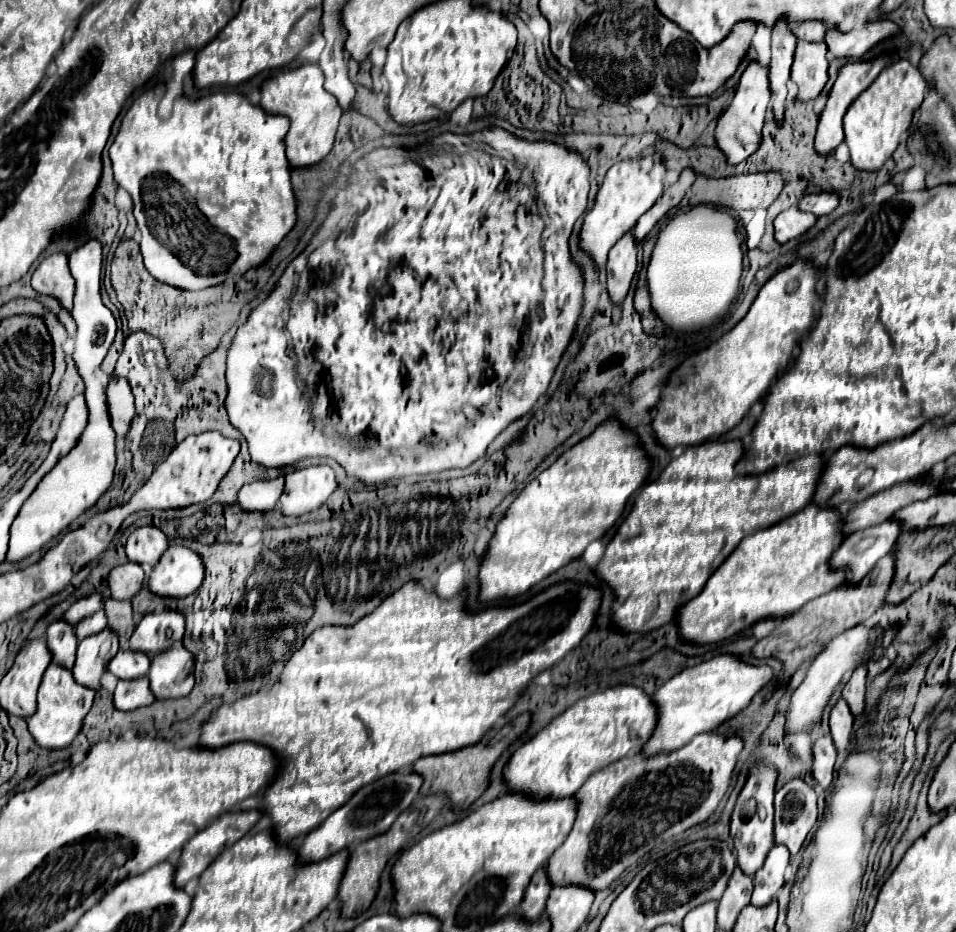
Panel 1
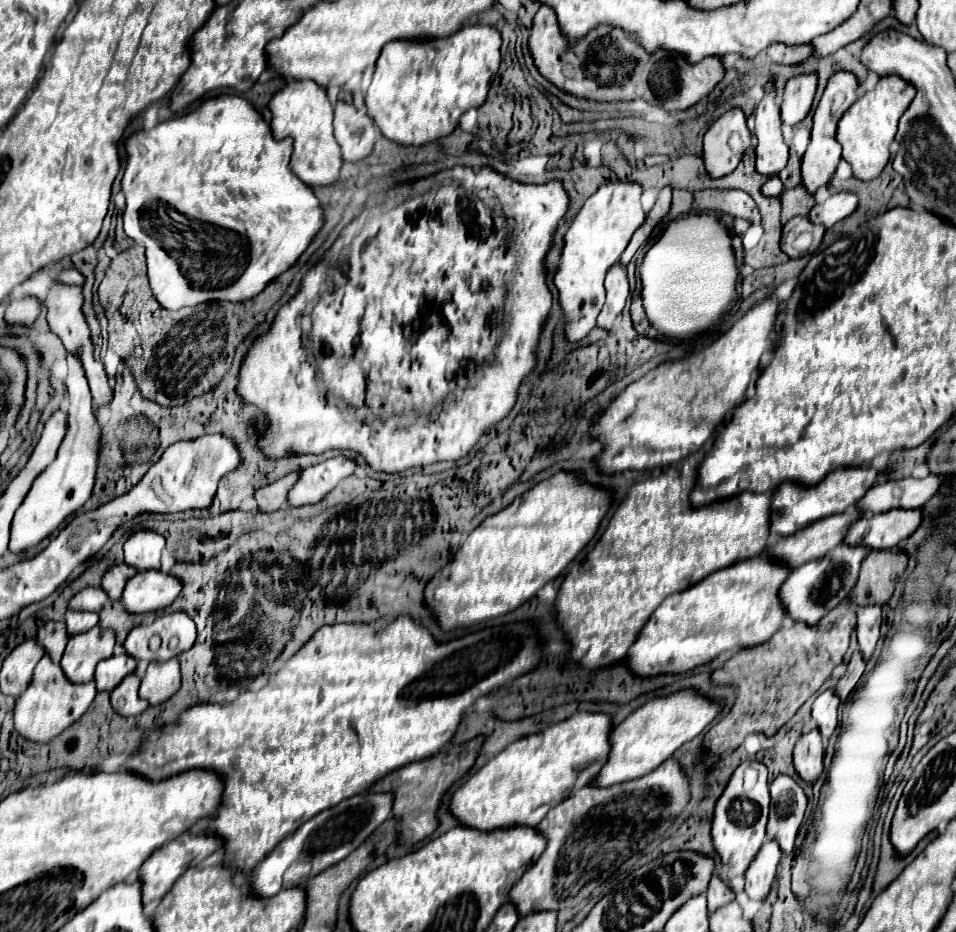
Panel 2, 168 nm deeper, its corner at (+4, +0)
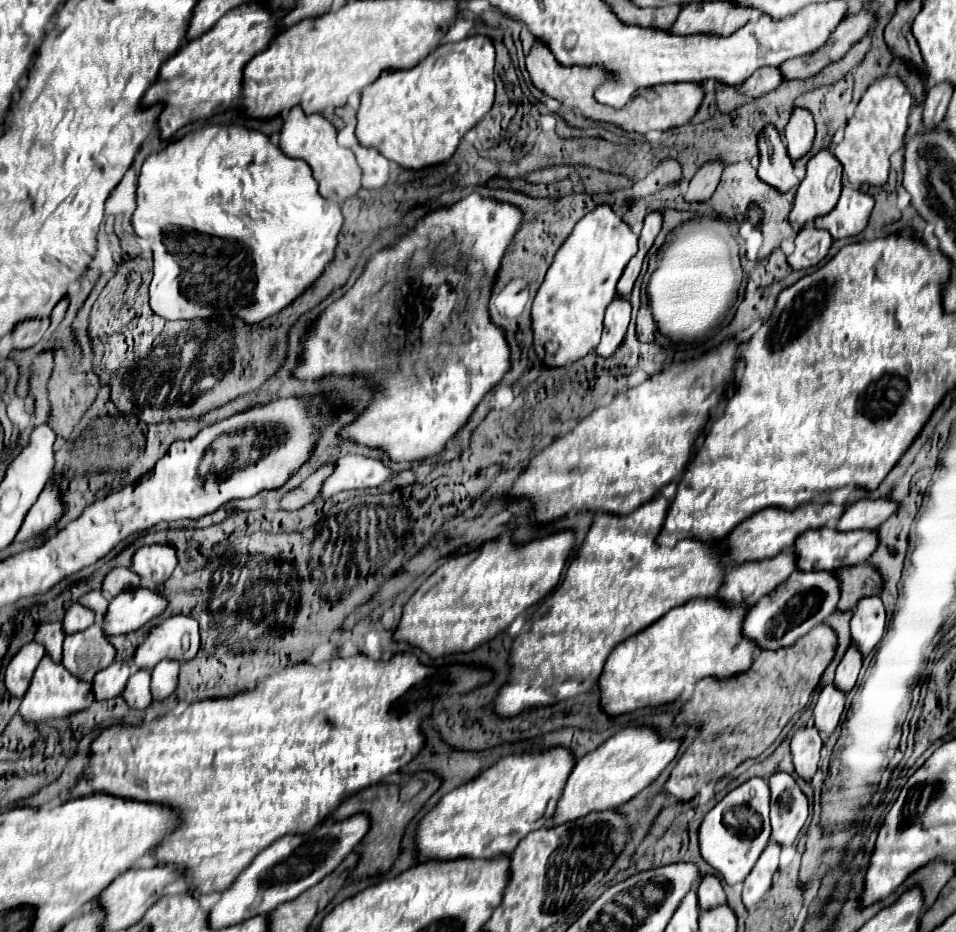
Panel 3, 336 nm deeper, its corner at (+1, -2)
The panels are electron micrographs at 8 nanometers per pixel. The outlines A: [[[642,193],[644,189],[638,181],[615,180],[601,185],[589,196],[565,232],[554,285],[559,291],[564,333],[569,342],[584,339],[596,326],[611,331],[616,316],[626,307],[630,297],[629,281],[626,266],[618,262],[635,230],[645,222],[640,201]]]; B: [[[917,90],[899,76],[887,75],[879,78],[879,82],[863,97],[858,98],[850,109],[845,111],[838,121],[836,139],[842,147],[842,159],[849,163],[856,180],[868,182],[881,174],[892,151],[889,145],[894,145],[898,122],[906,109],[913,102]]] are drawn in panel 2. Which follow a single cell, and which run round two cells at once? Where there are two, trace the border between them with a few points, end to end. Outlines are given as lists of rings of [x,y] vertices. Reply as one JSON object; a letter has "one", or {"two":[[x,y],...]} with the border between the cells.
{"A":{"two":[[617,262],[606,271],[603,282],[605,299],[596,317],[596,325]]},"B":"one"}

